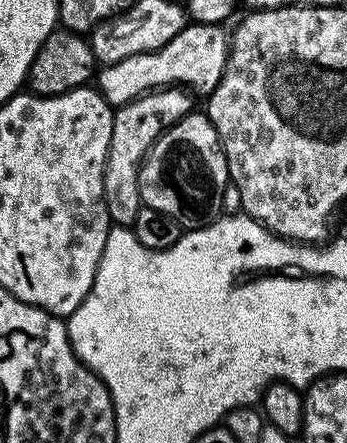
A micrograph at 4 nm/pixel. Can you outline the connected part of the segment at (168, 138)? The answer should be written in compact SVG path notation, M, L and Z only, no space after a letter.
M198 111L188 113L173 127L169 127L169 131L162 133L157 143L147 152L147 157L139 169L139 191L142 200L153 202L153 208L157 211L177 219L184 231L203 229L216 220L224 212L223 192L226 189L229 189L229 174L223 144L214 129L214 120Z

